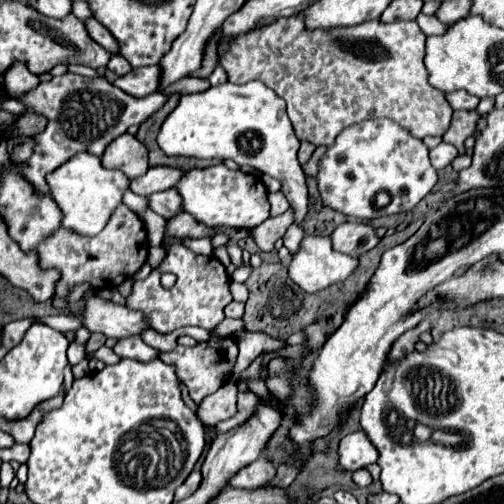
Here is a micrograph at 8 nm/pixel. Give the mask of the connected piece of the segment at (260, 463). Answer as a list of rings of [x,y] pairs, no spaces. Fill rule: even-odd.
[[[257,458],[255,462],[251,462],[247,468],[243,468],[241,472],[235,474],[235,478],[231,480],[233,488],[243,488],[243,490],[257,490],[263,488],[263,484],[269,484],[275,478],[275,466],[267,460]]]

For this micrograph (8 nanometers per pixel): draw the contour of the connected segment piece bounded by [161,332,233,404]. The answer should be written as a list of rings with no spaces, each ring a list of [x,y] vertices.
[[[211,332],[211,338],[209,338],[207,342],[197,342],[193,348],[177,346],[175,350],[161,354],[161,360],[163,360],[165,364],[175,364],[175,366],[177,366],[179,378],[183,380],[183,384],[185,384],[187,390],[189,390],[189,396],[191,396],[193,402],[197,402],[197,404],[199,404],[203,398],[207,398],[209,394],[217,392],[217,390],[223,386],[225,378],[227,378],[227,376],[231,374],[231,370],[233,370],[231,354],[227,354],[227,352],[221,350],[221,346],[223,346],[225,340],[229,340],[229,338],[219,336],[217,332]]]

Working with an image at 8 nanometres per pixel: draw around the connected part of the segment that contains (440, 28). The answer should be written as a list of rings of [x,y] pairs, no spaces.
[[[419,14],[419,16],[417,16],[417,24],[419,24],[419,28],[421,28],[427,36],[431,36],[431,34],[443,34],[443,32],[445,32],[445,26],[443,26],[435,16]]]

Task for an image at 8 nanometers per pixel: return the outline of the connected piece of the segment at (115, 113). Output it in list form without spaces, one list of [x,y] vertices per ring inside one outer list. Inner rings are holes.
[[[65,72],[63,76],[55,76],[49,82],[39,82],[33,90],[25,92],[17,98],[17,102],[25,104],[25,114],[39,114],[47,118],[47,128],[33,136],[35,148],[29,160],[19,166],[23,178],[35,188],[39,194],[47,194],[45,176],[67,162],[77,152],[91,152],[101,156],[105,148],[121,134],[127,132],[129,126],[143,124],[153,112],[157,112],[171,94],[149,94],[145,98],[135,98],[111,84],[107,78],[85,78],[73,72]]]

